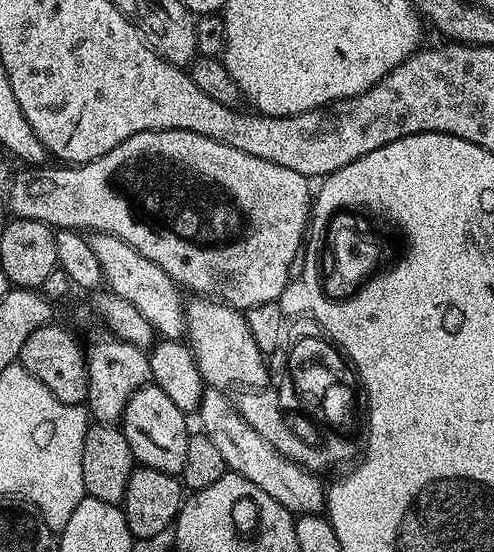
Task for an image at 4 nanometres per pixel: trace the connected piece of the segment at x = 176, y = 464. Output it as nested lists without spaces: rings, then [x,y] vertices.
[[[147,383],[135,391],[132,399],[128,399],[120,428],[139,466],[178,475],[184,467],[184,455],[188,455],[188,439],[191,435],[191,430],[186,429],[186,421],[187,414],[182,413],[158,385]]]

